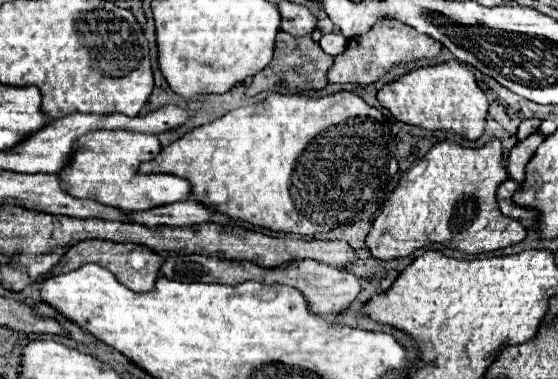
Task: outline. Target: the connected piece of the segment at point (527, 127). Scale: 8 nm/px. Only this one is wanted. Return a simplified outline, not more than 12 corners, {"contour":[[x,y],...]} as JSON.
{"contour":[[523,120],[517,130],[517,140],[537,132],[539,120]]}

